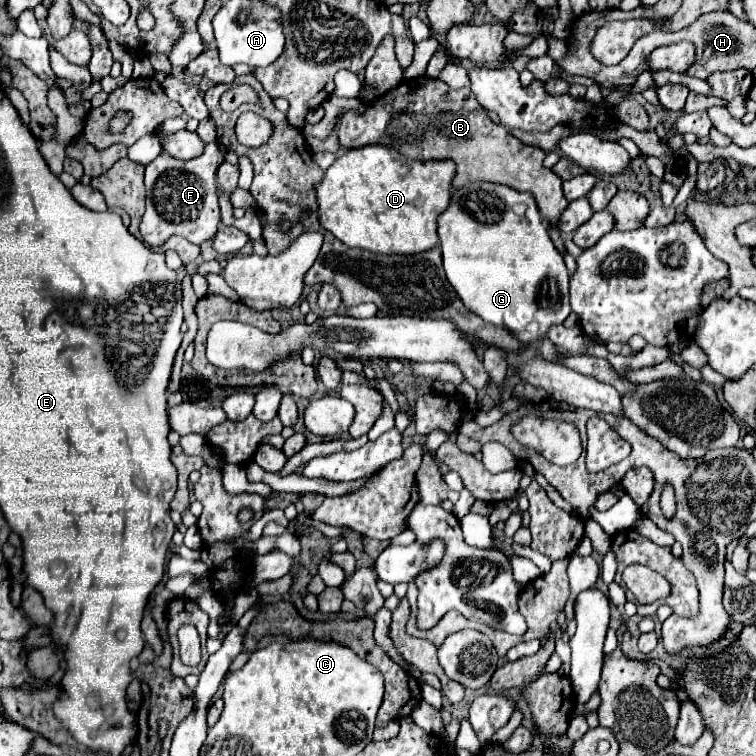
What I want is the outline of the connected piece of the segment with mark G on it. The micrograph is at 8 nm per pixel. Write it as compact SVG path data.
M468 184L460 190L452 188L450 206L438 216L438 236L444 258L446 278L464 302L464 306L482 320L502 326L524 344L536 344L548 338L548 330L562 324L570 314L568 302L568 270L562 254L554 248L548 228L542 222L534 196L518 192L502 184Z

